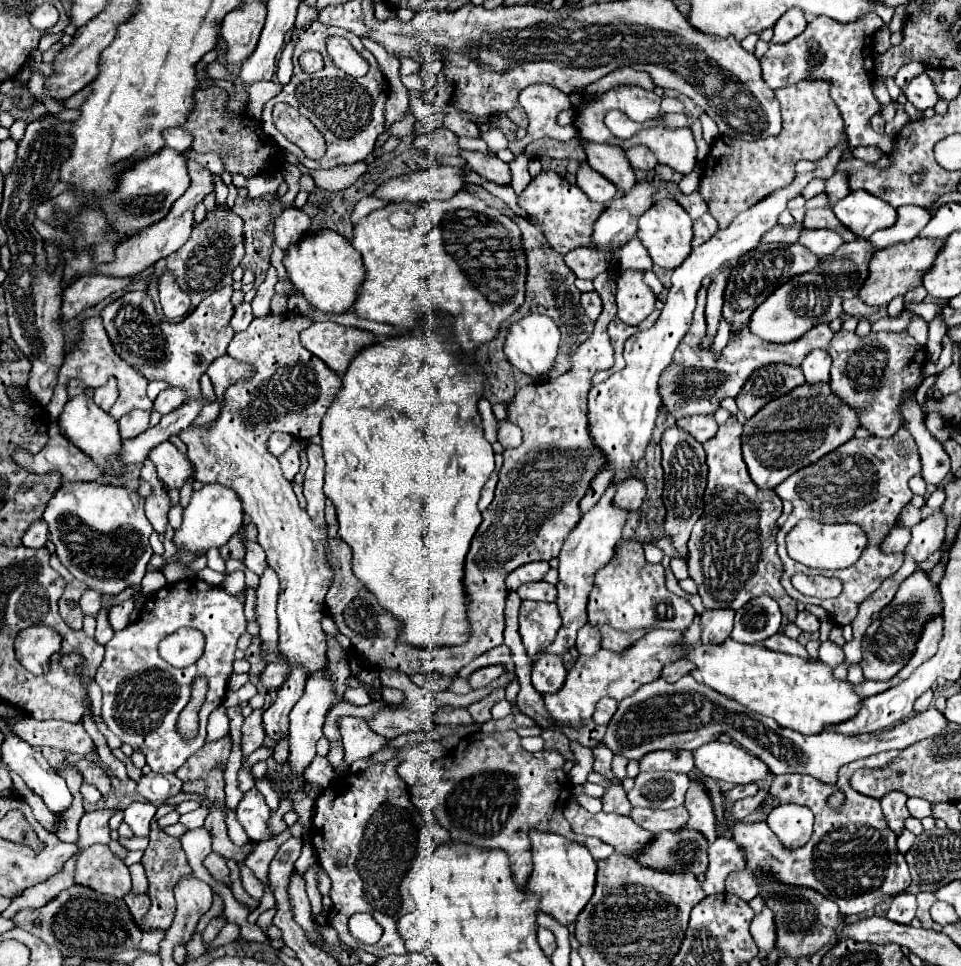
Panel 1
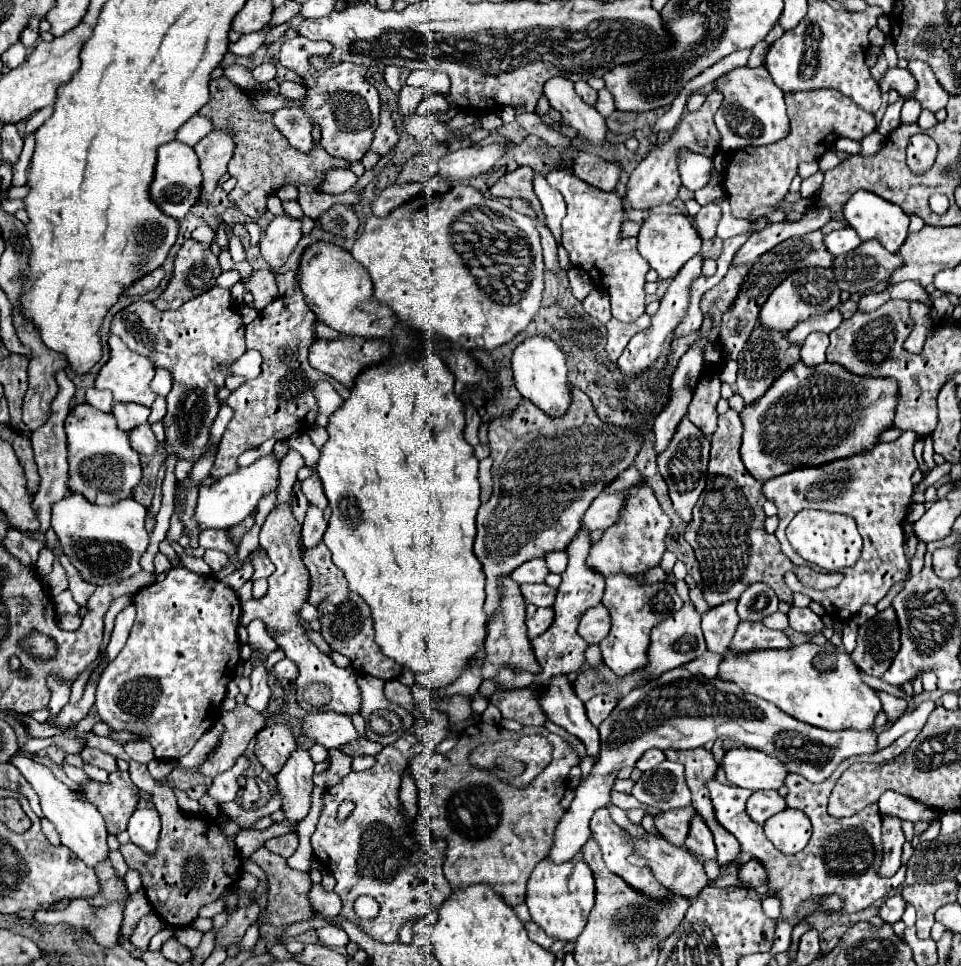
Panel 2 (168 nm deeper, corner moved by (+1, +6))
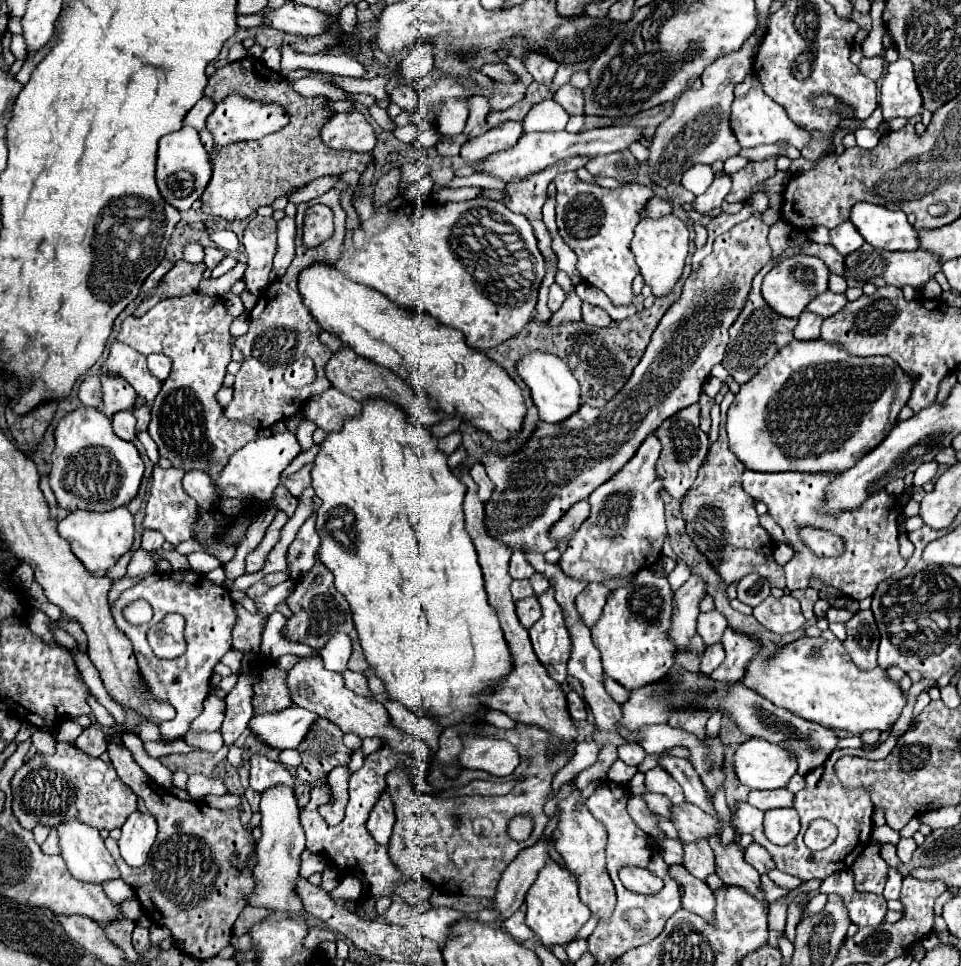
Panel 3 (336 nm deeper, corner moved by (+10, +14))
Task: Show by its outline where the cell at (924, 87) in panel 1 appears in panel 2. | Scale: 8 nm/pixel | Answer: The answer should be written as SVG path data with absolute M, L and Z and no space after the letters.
M889 68L887 74L883 76L883 80L879 82L881 90L887 92L889 88L897 90L901 96L909 98L915 94L917 90L917 80L913 78L913 74L909 70L903 70L903 68Z

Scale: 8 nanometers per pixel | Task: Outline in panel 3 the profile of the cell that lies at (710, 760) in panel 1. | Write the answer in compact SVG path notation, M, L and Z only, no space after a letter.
M750 738L738 746L734 770L740 784L746 784L752 790L776 790L786 788L798 770L798 764L784 748L762 738Z

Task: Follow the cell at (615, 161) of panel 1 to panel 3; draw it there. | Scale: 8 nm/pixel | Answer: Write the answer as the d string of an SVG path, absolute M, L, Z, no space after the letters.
M528 52L524 58L522 58L526 70L532 74L532 78L536 82L542 82L542 84L550 84L554 74L556 74L556 68L560 66L556 60L540 54L540 52Z

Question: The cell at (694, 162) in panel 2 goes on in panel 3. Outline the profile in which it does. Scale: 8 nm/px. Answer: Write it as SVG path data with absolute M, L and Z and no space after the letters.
M696 164L696 166L692 166L688 172L684 172L684 176L682 176L682 186L684 186L686 190L690 190L692 194L700 196L700 194L706 192L706 188L712 184L712 180L714 180L712 168L710 168L710 166L700 166L700 164Z

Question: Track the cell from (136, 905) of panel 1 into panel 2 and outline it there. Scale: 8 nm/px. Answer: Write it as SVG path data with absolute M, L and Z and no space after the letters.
M147 914L135 924L129 942L141 950L147 950L149 940L163 928L165 928L165 922L161 922L161 918L157 914Z

